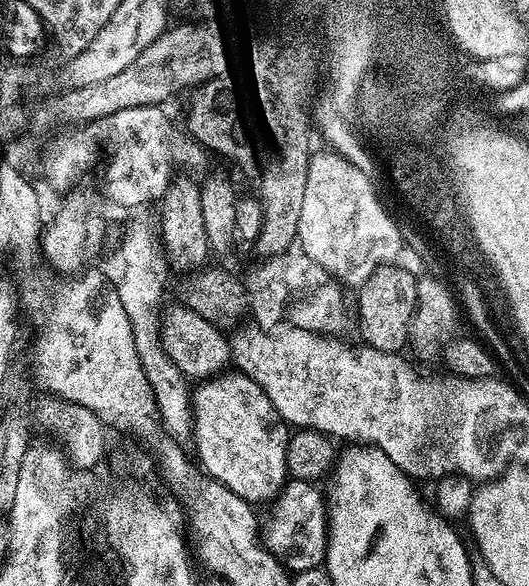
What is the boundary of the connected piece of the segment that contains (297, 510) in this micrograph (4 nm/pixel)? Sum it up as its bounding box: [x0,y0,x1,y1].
[260,478,326,567]

